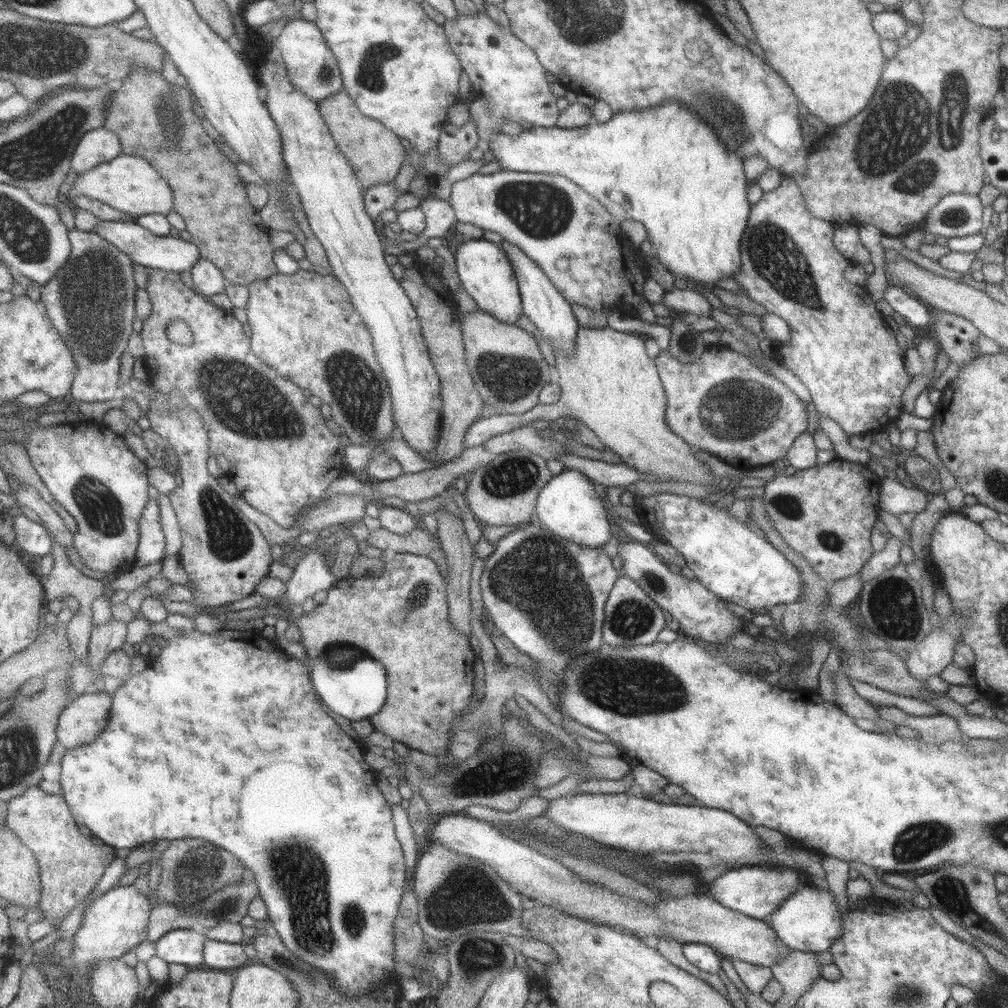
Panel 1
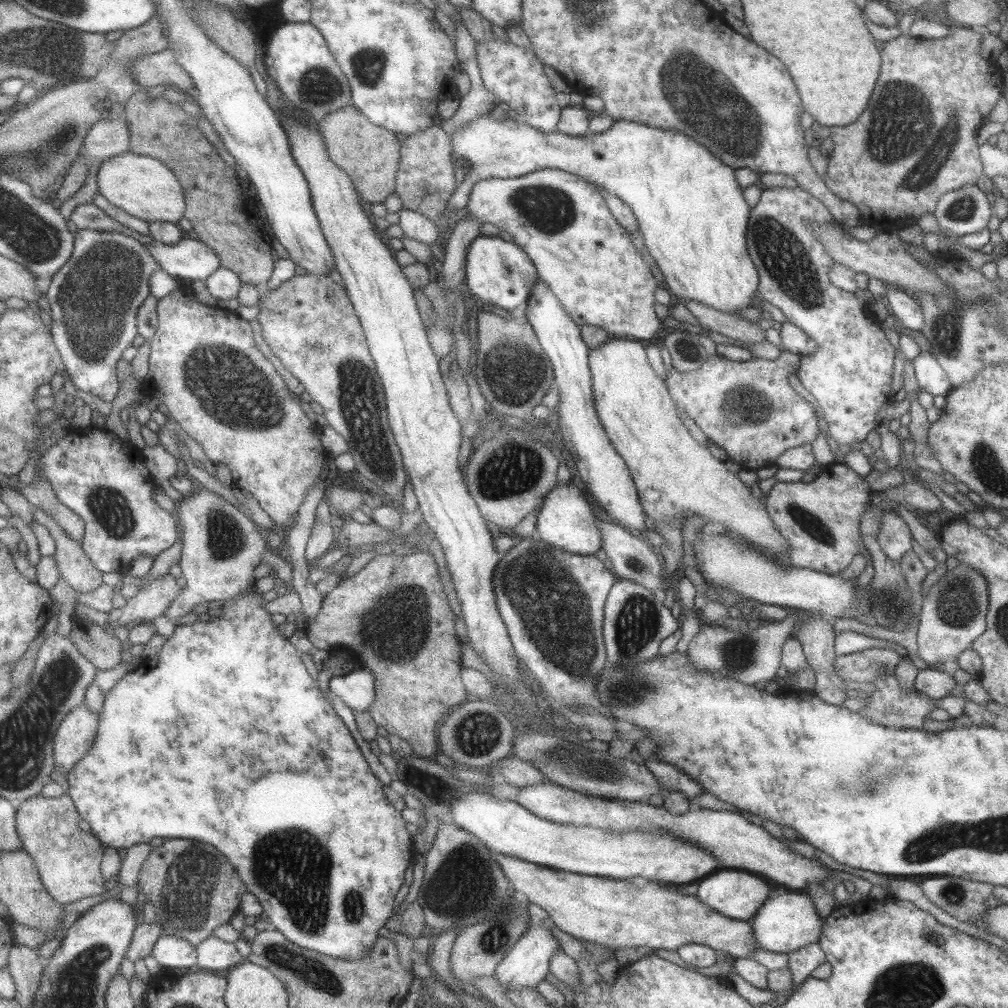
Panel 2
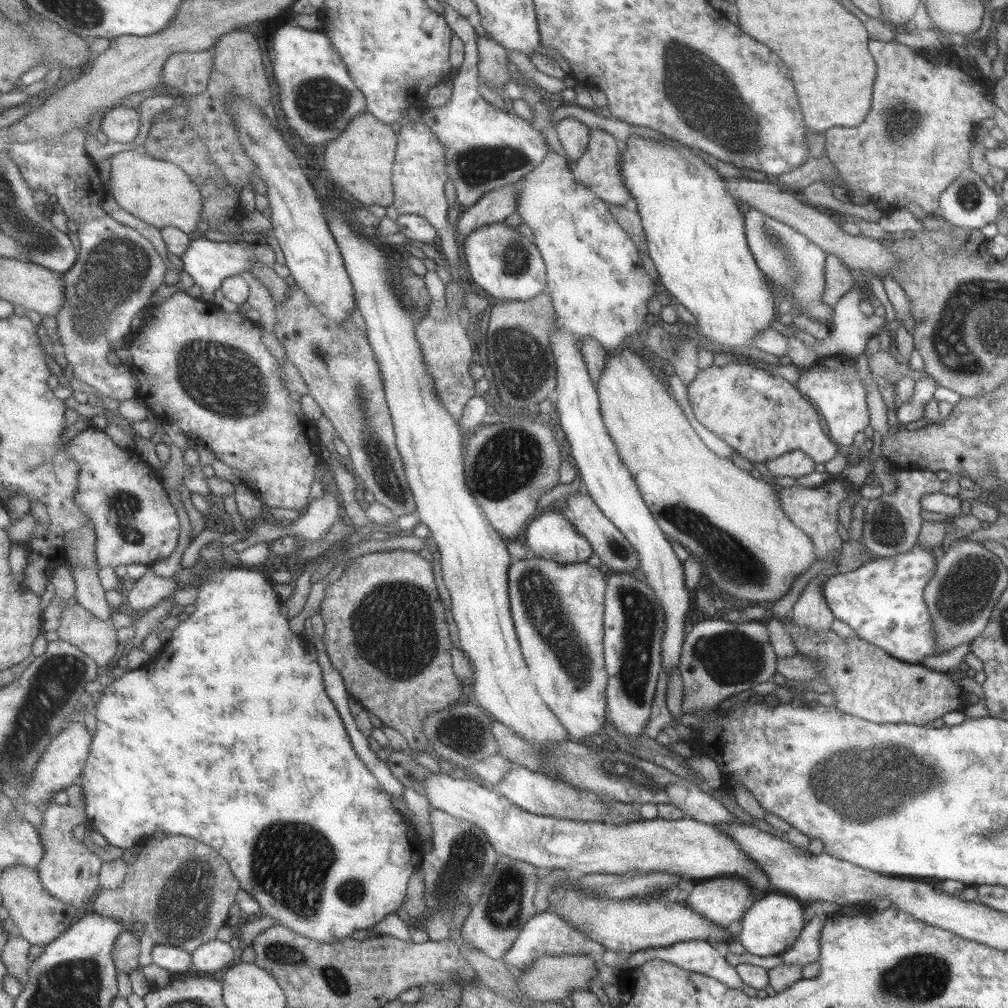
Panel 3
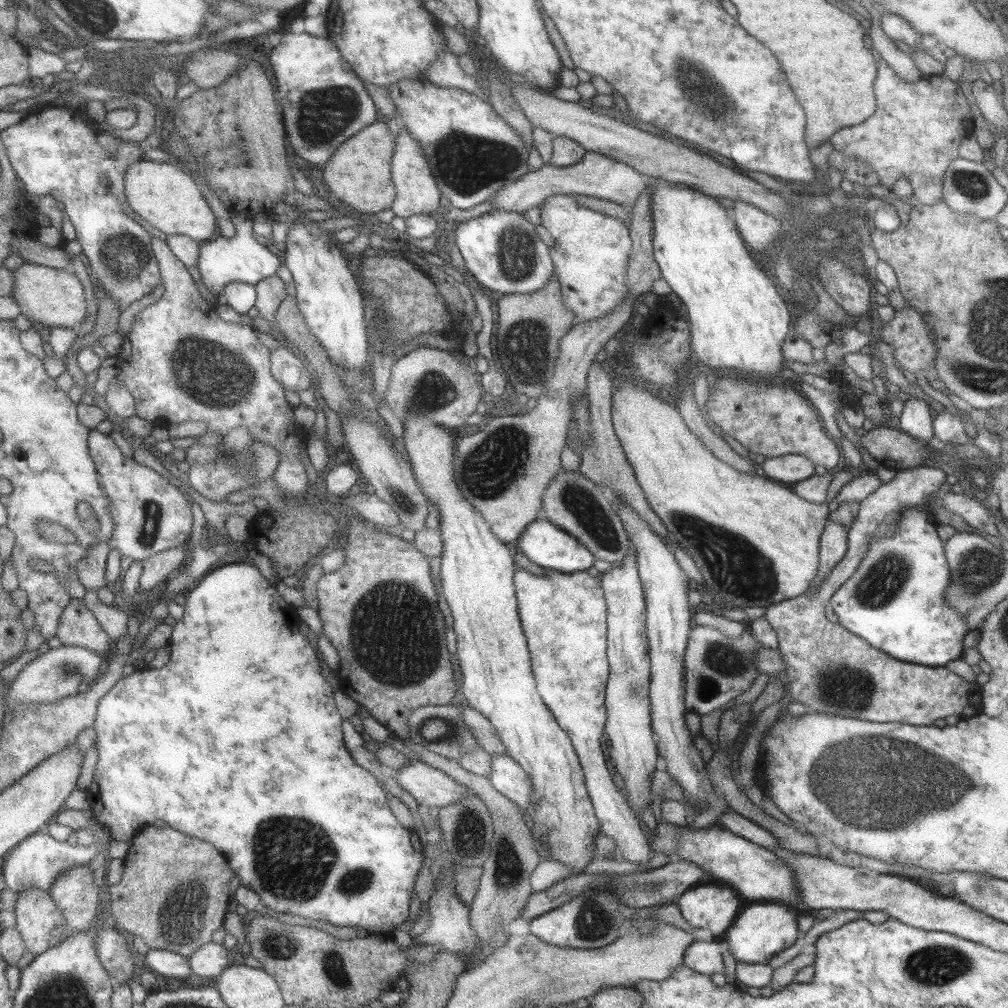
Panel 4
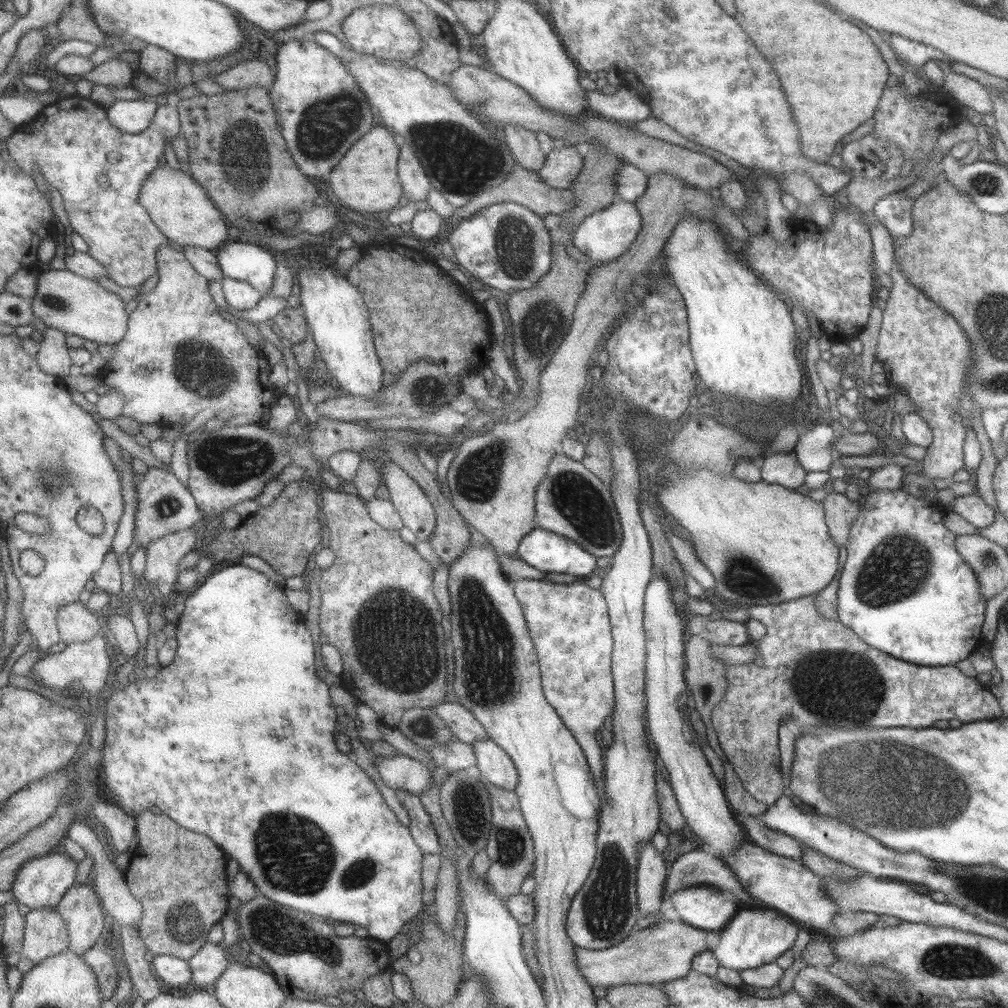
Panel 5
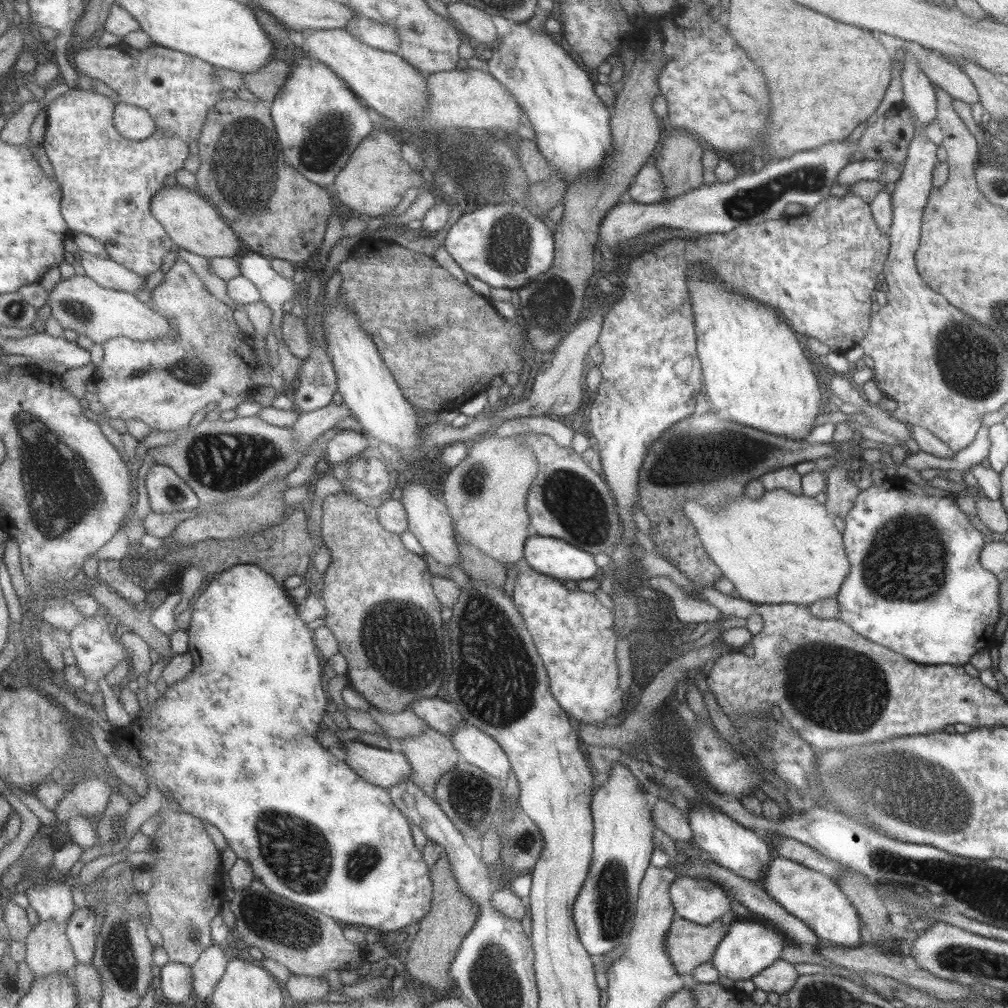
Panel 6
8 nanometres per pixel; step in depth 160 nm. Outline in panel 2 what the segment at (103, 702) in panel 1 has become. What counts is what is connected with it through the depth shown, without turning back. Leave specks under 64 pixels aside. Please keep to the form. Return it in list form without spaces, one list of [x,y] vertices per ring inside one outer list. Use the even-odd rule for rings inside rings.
[[[83,704],[63,719],[55,743],[56,770],[68,773],[87,756],[98,739],[100,717],[101,713]]]

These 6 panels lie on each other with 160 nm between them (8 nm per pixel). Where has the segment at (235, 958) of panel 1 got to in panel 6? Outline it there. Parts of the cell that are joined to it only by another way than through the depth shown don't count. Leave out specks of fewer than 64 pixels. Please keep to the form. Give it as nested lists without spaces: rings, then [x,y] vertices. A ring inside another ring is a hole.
[[[220,945],[207,948],[192,967],[196,1002],[207,1002],[214,997],[215,990],[229,967],[230,958],[225,956],[225,950],[227,948]]]

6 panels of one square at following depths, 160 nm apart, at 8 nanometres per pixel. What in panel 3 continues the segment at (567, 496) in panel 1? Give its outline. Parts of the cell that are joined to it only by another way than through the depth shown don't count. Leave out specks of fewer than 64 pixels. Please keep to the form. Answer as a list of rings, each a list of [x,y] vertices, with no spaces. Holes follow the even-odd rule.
[[[545,512],[535,515],[524,527],[520,541],[527,546],[533,556],[562,563],[583,562],[593,554],[589,542],[577,532],[561,512]]]

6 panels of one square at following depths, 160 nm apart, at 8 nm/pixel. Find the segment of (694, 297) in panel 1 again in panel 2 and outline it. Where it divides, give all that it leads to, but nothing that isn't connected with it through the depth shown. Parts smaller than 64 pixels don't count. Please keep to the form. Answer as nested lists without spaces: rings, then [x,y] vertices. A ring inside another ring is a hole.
[[[688,300],[686,308],[697,318],[701,327],[705,326],[708,330],[721,333],[723,336],[742,340],[747,347],[765,340],[764,330],[759,329],[755,323],[741,318],[739,314],[727,314],[696,300]]]

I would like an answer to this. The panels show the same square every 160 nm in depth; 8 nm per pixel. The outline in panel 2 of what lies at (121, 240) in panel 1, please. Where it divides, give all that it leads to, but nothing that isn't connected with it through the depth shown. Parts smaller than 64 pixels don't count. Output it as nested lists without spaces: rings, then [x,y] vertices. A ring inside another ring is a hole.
[[[152,237],[152,241],[147,243],[148,250],[150,253],[155,257],[155,260],[160,264],[160,268],[167,272],[170,276],[175,278],[176,280],[184,280],[190,279],[190,281],[206,281],[211,274],[215,274],[215,270],[217,268],[223,268],[222,262],[220,261],[219,255],[208,245],[205,244],[200,238],[193,239],[193,238],[185,238],[181,239],[179,242],[176,243],[169,243],[163,242],[162,240],[157,240]]]

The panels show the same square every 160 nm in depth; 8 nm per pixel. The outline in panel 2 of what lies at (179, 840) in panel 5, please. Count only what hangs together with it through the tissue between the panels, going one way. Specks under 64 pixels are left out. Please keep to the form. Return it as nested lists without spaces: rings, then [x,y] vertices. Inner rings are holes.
[[[166,839],[162,845],[152,849],[143,865],[137,888],[155,906],[156,920],[164,928],[164,935],[186,938],[197,947],[214,935],[214,930],[229,920],[240,910],[242,896],[249,890],[235,866],[227,860],[215,845],[193,839]]]

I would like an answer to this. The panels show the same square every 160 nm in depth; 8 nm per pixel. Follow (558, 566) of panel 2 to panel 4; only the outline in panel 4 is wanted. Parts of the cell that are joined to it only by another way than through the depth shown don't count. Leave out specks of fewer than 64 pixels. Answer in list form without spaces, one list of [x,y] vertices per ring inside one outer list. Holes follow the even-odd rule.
[[[517,568],[512,581],[536,691],[556,723],[570,738],[584,774],[585,788],[598,820],[599,831],[613,839],[621,860],[644,862],[651,853],[646,829],[628,805],[618,781],[613,779],[599,743],[606,723],[604,694],[609,675],[606,602],[600,577],[589,576],[586,570],[564,573],[551,569],[535,576]]]

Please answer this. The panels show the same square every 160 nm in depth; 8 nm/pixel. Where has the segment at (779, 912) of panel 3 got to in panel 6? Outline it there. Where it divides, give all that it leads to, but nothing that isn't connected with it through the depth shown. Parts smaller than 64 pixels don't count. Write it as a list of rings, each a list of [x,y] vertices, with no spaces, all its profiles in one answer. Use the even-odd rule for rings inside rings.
[[[730,918],[727,932],[718,942],[715,953],[710,959],[713,968],[719,976],[731,978],[733,981],[749,980],[759,972],[774,964],[790,940],[771,924],[759,918]]]

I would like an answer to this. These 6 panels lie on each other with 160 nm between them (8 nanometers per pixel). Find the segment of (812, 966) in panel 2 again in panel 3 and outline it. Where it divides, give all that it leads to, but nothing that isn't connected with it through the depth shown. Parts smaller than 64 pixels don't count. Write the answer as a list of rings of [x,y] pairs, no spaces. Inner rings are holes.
[[[816,908],[815,914],[810,919],[791,947],[779,956],[787,964],[797,964],[801,968],[805,965],[819,961],[819,935],[827,915]]]

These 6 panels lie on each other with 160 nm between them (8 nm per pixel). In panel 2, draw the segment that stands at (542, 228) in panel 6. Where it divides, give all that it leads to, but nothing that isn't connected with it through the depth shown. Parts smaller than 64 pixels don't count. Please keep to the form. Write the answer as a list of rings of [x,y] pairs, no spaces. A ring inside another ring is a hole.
[[[476,236],[469,245],[465,261],[465,283],[473,296],[482,299],[486,307],[499,306],[508,312],[518,312],[525,305],[531,285],[539,282],[533,263],[511,240],[494,236]]]

